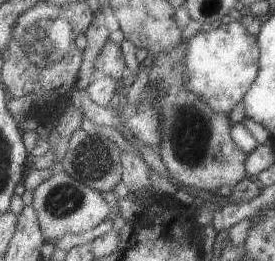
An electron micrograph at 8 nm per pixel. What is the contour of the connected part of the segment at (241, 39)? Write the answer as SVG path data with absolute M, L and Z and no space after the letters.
M240 20L205 28L186 40L185 88L198 94L214 111L225 113L241 101L258 73L259 45Z

